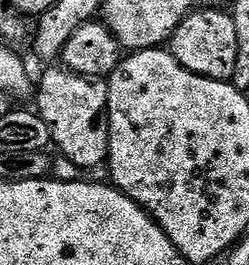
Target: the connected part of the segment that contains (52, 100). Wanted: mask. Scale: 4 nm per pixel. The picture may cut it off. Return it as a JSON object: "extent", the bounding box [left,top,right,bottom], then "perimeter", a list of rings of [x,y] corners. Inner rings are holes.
{"extent":[34,65,110,167],"perimeter":[[[52,65],[34,87],[34,104],[40,119],[46,121],[46,129],[50,129],[51,146],[57,147],[63,158],[74,161],[79,167],[93,167],[108,161],[110,149],[110,125],[108,124],[108,84],[102,79],[82,77],[78,73],[68,70],[63,65]]]}

